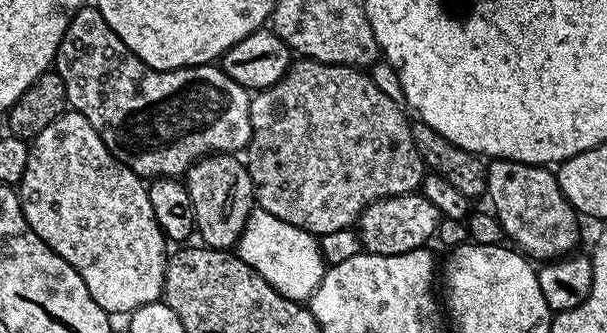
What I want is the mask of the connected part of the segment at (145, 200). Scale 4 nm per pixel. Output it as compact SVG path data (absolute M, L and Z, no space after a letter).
M67 112L60 115L56 121L48 124L48 128L44 128L44 132L40 132L40 136L36 136L29 143L29 149L28 164L24 169L20 183L20 197L24 216L30 227L36 232L36 236L40 236L40 240L44 240L44 244L48 244L48 248L52 248L61 258L68 260L68 264L72 264L72 268L76 268L80 280L84 280L84 284L88 284L88 292L92 292L92 300L96 300L96 304L100 304L100 308L104 308L107 314L111 316L117 316L117 314L129 316L134 311L144 308L144 304L159 301L162 298L164 276L166 275L166 260L168 257L166 246L168 247L168 239L156 220L156 212L152 212L150 191L147 183L140 177L139 171L127 166L116 156L112 156L112 152L96 132L96 128L92 128L92 124L88 124L88 120L83 114Z

